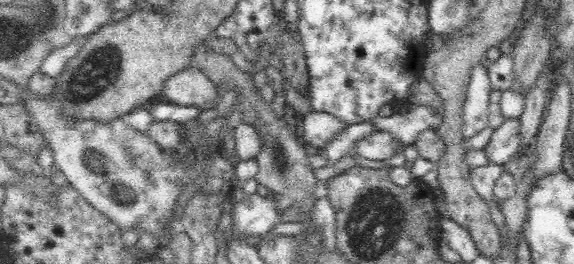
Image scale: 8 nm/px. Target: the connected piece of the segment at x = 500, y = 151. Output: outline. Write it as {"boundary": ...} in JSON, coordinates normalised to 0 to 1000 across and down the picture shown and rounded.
{"boundary":[[[883,451],[868,496],[859,500],[843,572],[855,617],[878,621],[911,553],[913,515],[909,515],[908,458]]]}

